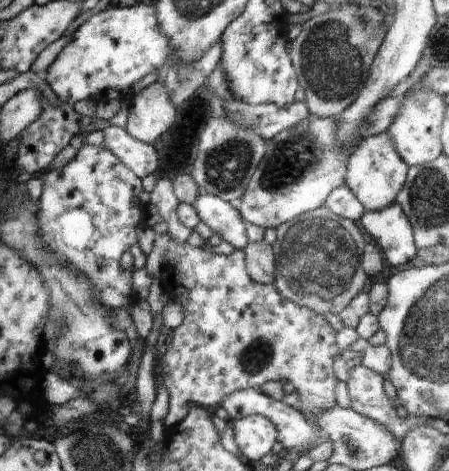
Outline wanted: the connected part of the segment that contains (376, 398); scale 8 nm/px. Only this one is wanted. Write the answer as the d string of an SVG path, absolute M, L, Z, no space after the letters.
M360 365L353 369L353 373L350 375L347 387L349 395L351 397L352 410L362 414L363 416L370 417L372 421L384 425L396 439L402 441L403 437L406 437L406 433L416 427L416 425L427 424L427 417L408 415L406 417L400 417L396 414L394 405L391 405L390 398L384 391L385 376L381 376L379 373Z

